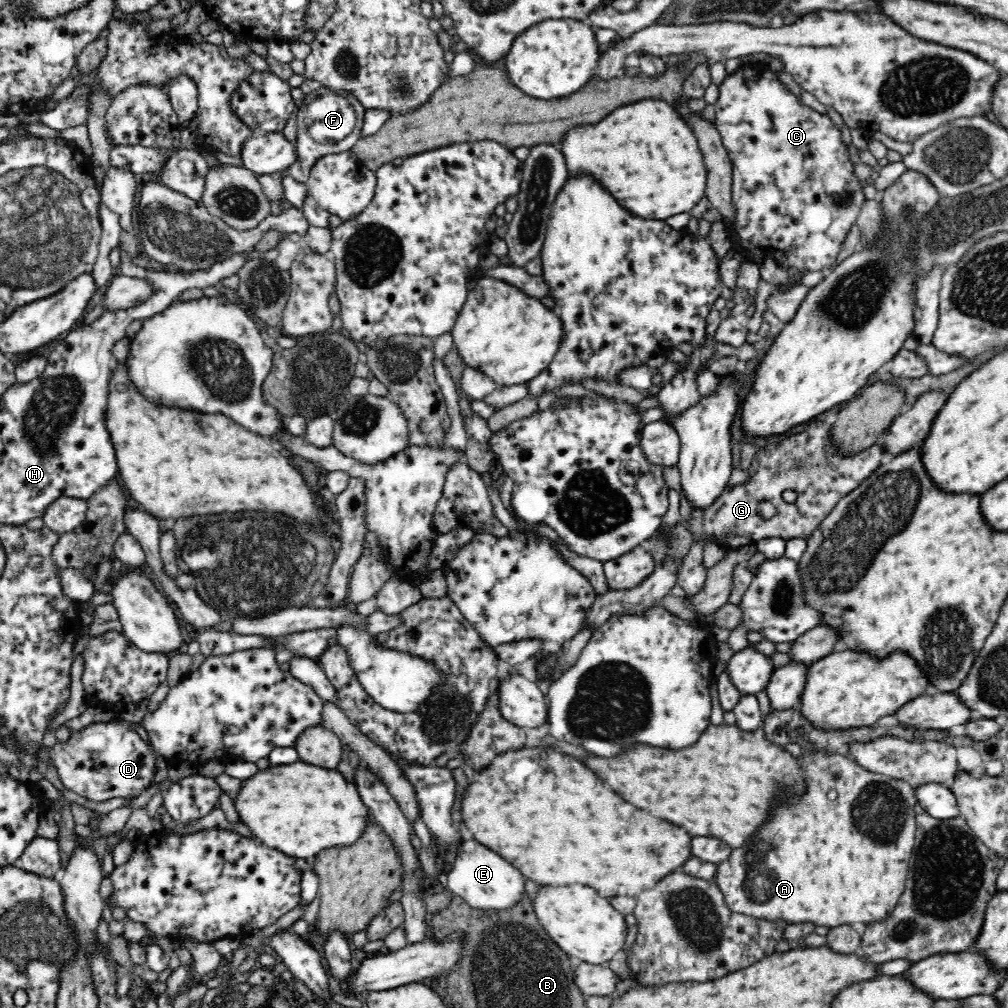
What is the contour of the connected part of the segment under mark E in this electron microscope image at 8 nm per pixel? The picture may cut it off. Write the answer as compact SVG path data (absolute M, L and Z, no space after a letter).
M470 839L462 842L462 846L458 848L452 868L447 874L447 889L466 900L472 908L504 910L516 906L522 900L526 894L525 880L526 876L515 865L510 864L497 852L476 842L476 839Z

